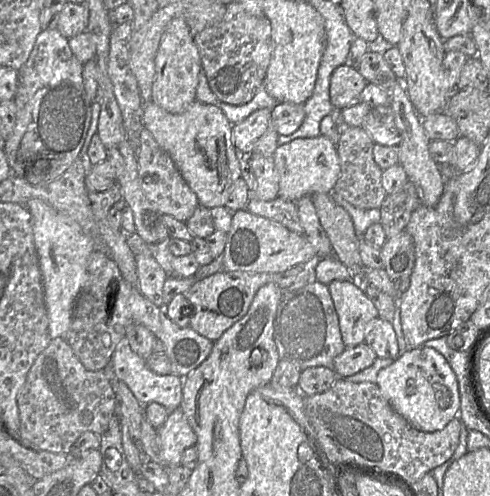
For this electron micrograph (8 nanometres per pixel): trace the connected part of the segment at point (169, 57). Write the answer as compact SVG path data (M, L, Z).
M181 17L173 18L166 26L154 59L155 75L152 82L152 102L169 113L178 114L196 100L201 58L187 23Z

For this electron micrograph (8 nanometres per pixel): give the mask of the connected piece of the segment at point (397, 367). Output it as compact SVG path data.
M431 347L408 349L391 365L378 372L376 384L395 412L419 431L443 429L460 410L456 374L445 357Z

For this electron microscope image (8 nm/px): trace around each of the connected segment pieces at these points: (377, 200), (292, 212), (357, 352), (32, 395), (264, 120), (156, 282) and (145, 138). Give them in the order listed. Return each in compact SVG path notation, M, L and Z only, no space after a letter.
M333 106L330 115L339 133L336 148L340 160L340 175L332 195L341 197L359 209L379 209L387 194L382 186L383 170L375 162L373 156L375 142L362 127L348 125L342 118L341 110Z
M251 196L245 209L252 214L278 222L296 234L303 234L303 227L294 201L281 197L264 201Z
M365 342L346 347L333 362L334 372L341 378L352 376L373 364L377 358L374 350Z
M63 338L51 339L46 349L38 355L18 394L17 403L20 417L19 438L22 443L36 450L57 454L69 454L75 441L84 432L103 435L116 413L115 392L104 371L87 370Z
M263 108L250 114L243 121L232 125L232 140L235 148L250 154L255 142L270 125L271 110Z
M139 254L135 256L137 289L150 302L163 307L163 285L168 275L152 257Z
M145 127L140 133L137 149L138 174L146 198L153 203L163 215L169 215L186 223L199 205L196 194L185 182L173 160L154 139Z

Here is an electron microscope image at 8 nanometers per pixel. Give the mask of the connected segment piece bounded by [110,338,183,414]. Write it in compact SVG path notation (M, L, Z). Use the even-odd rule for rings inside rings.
M126 338L117 344L110 363L116 378L127 385L143 406L158 403L170 414L181 405L183 378L154 373L131 349Z

